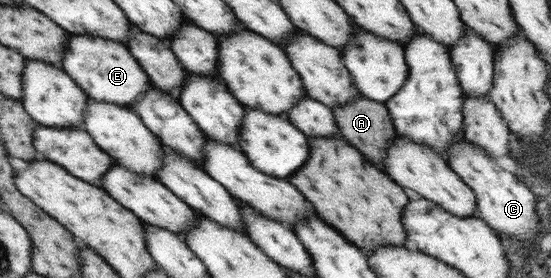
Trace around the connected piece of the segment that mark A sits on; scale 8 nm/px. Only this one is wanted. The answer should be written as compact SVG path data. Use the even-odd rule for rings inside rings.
M359 94L352 102L334 107L332 112L338 125L339 135L345 137L353 147L357 147L361 151L366 160L369 159L370 162L373 162L383 171L388 143L390 139L396 136L396 131L385 103L365 99Z

